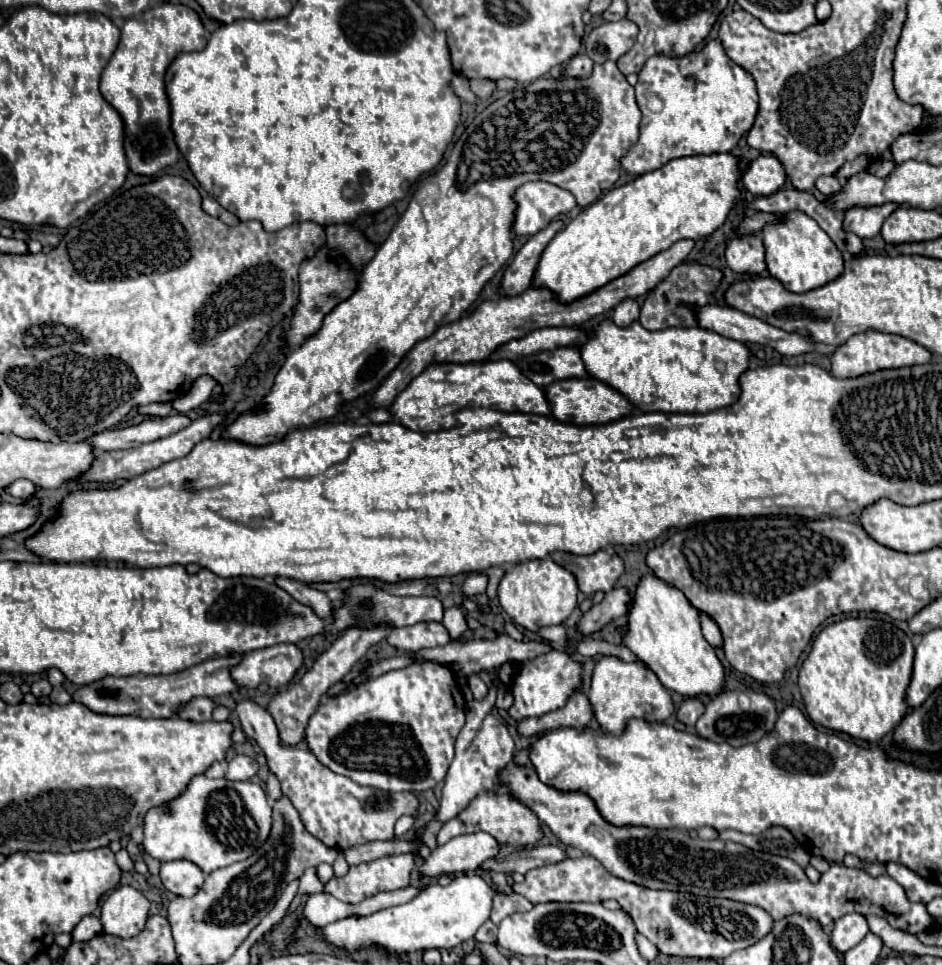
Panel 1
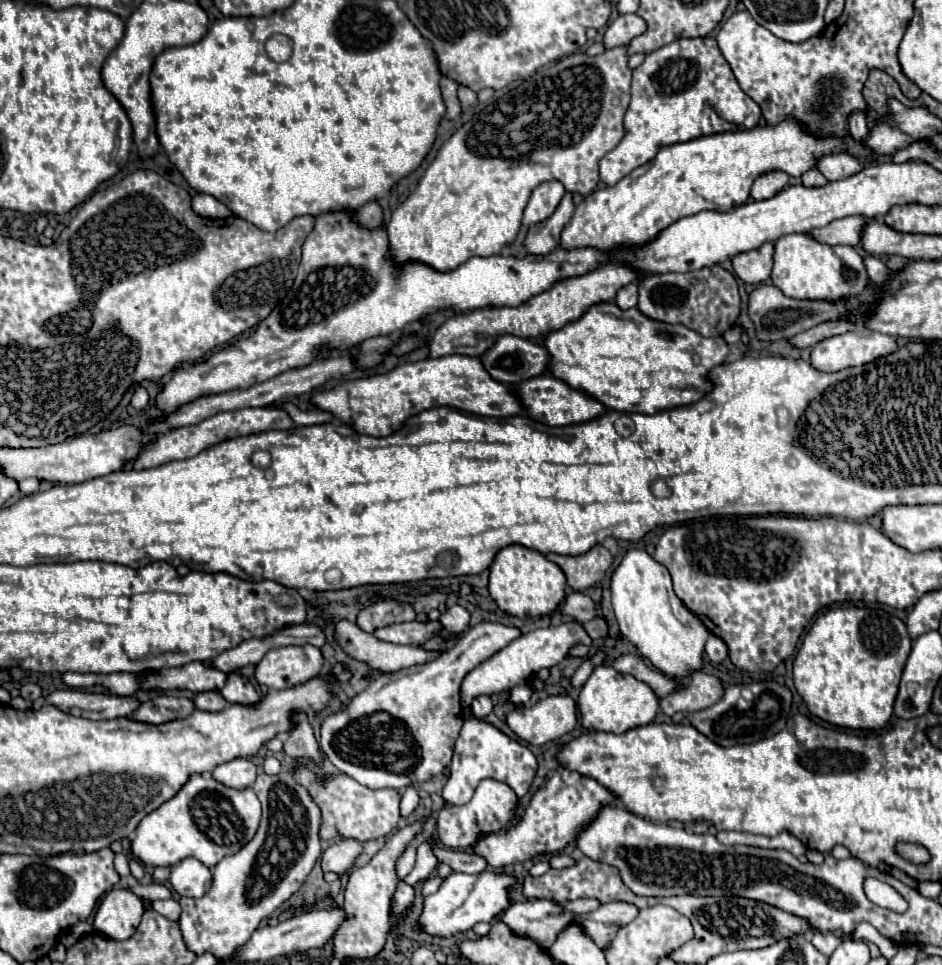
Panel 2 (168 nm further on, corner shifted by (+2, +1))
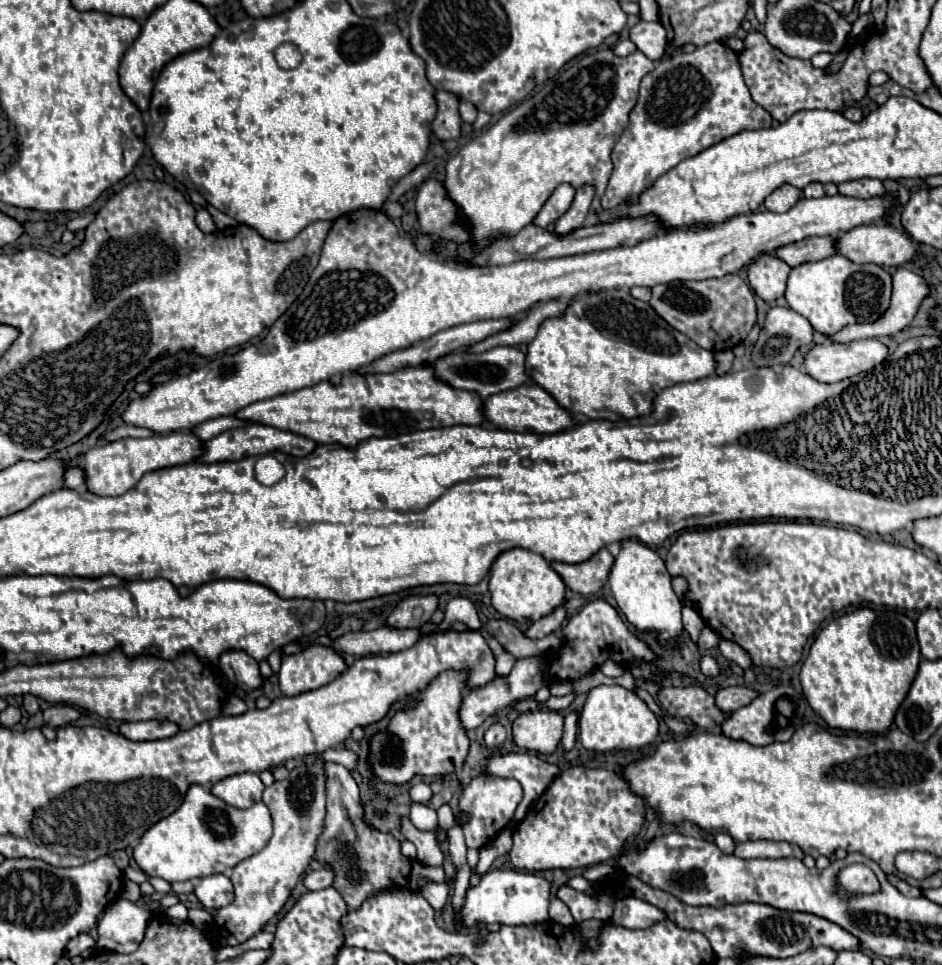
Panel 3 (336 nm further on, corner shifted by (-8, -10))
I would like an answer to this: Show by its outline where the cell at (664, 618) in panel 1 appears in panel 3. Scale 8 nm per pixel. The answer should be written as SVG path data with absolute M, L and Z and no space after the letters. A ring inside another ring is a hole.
M625 540L621 542L621 552L615 558L615 564L609 574L609 586L617 600L619 610L625 614L627 622L633 624L641 632L655 632L655 638L661 646L677 648L683 636L683 622L681 622L681 600L673 590L673 578L667 572L663 560L641 544L639 540Z

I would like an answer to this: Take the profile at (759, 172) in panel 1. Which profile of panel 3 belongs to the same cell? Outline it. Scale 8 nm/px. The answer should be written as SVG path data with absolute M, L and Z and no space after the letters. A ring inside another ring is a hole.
M783 184L781 188L777 188L775 192L771 192L765 198L765 208L771 212L787 212L799 198L801 198L799 188L791 186L791 184Z

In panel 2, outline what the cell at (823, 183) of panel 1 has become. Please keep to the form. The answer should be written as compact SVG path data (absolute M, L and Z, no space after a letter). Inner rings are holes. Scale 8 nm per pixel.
M811 169L811 171L803 173L801 181L803 181L805 187L823 187L823 185L827 183L827 179L825 179L825 177L821 175L821 171L817 171L817 169Z

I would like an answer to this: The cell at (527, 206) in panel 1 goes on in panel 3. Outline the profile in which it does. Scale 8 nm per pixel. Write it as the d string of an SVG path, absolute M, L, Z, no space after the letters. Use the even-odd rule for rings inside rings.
M561 184L551 196L549 200L545 202L545 206L541 208L541 212L535 216L533 224L539 226L539 228L549 228L557 218L561 218L571 202L573 202L573 196L575 196L575 188L569 186L569 184Z

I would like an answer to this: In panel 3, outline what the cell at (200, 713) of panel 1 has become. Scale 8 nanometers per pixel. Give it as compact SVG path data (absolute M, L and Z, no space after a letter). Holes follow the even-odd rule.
M167 720L123 722L119 726L119 732L131 740L161 740L161 738L175 736L179 732L179 726L175 722L167 722Z

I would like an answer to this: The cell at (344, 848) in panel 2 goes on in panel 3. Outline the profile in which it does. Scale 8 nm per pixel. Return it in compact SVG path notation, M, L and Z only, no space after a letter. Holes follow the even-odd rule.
M321 868L321 870L311 870L309 874L305 874L303 884L309 890L323 890L329 888L333 882L333 870L331 868Z

